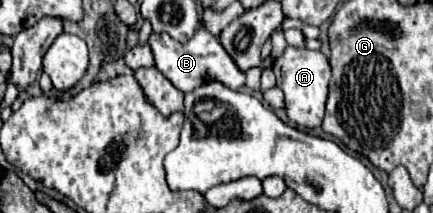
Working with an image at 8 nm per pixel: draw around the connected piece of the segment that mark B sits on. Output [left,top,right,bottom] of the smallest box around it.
[150,29,246,93]

